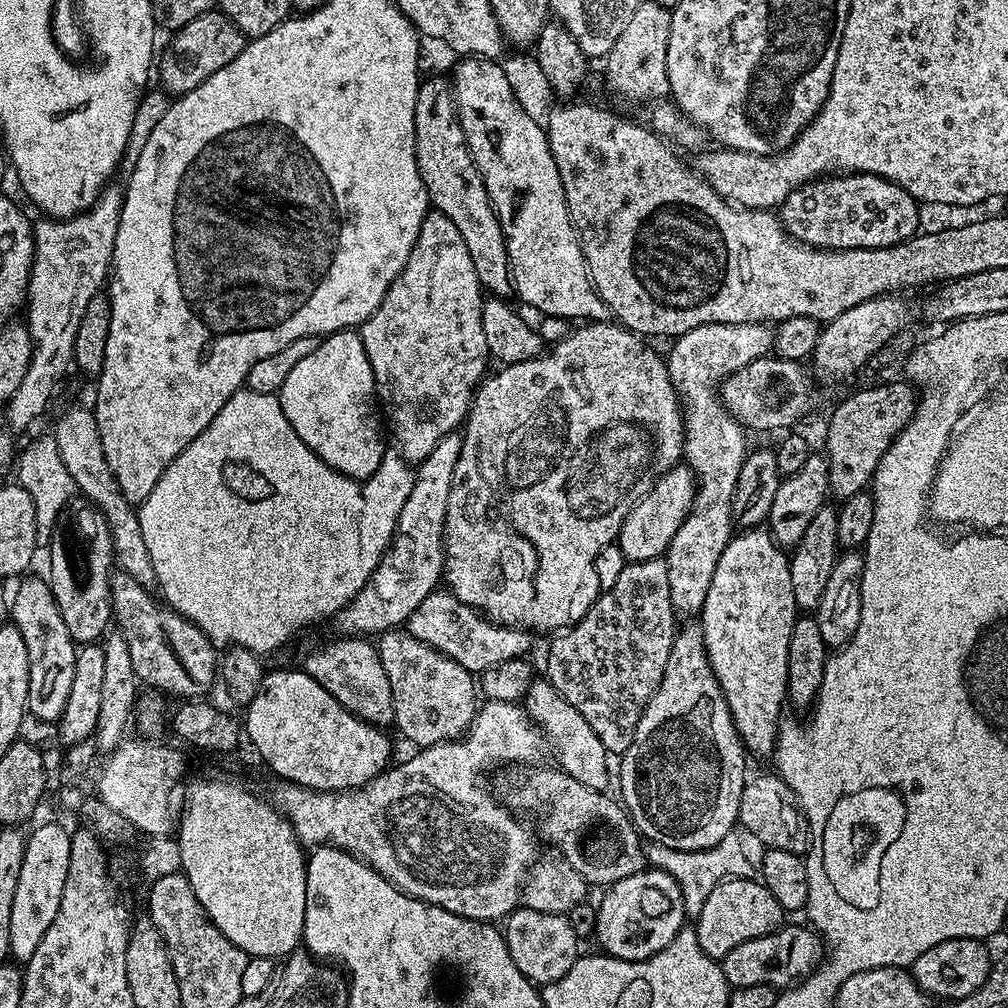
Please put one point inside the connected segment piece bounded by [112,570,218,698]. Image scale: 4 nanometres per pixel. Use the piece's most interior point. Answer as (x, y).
(169, 652)

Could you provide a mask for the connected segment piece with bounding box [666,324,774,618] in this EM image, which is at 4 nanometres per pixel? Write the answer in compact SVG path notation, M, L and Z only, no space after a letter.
M707 324L675 337L672 349L666 352L668 373L684 414L683 459L696 478L692 511L678 526L678 534L674 534L666 551L670 602L677 617L699 617L706 594L710 594L710 582L714 582L714 570L718 570L718 558L722 558L722 550L734 535L732 496L746 455L746 432L724 409L718 395L720 385L742 366L769 355L773 335L768 324Z

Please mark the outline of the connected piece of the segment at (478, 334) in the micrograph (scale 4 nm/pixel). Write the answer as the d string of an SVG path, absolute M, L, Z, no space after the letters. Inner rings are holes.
M429 211L428 217L422 222L422 230L414 242L414 250L406 262L406 266L398 274L398 278L386 290L378 310L364 324L359 325L358 335L362 346L366 350L366 358L370 358L370 366L374 370L374 382L376 383L376 395L379 403L382 405L383 415L392 423L392 432L396 435L396 440L400 443L398 448L399 455L403 456L409 464L418 466L442 442L446 434L457 431L465 423L468 410L472 406L472 397L478 385L485 379L486 371L484 367L490 363L490 355L486 344L486 337L482 330L482 312L486 293L480 286L478 274L474 274L474 262L470 262L470 250L466 250L466 242L462 242L462 234L458 234L458 226L450 222L441 212Z

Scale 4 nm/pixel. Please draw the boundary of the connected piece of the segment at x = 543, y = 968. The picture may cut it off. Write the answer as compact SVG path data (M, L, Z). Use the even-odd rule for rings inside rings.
M520 906L507 916L502 931L514 966L518 966L524 977L537 986L558 982L578 959L578 941L567 915L551 916L542 914L542 910Z

